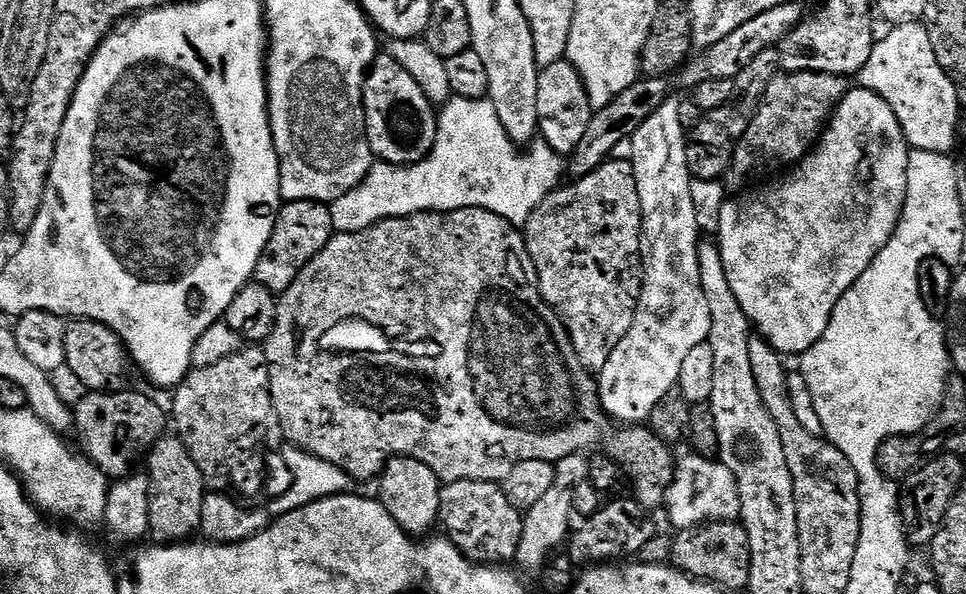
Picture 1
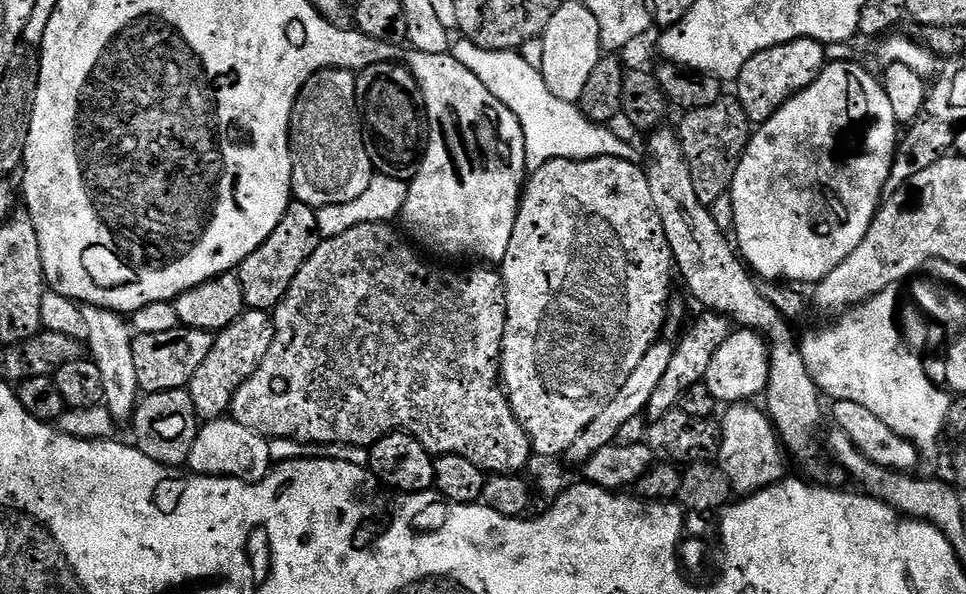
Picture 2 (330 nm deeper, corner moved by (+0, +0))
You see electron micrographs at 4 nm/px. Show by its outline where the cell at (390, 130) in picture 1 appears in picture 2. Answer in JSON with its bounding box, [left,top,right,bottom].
[356,63,428,181]

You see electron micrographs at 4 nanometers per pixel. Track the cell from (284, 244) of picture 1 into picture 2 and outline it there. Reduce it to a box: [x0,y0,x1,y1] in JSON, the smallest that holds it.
[238,202,322,309]

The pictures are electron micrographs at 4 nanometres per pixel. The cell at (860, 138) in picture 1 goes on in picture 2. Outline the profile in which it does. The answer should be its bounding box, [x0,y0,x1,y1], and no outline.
[732,62,898,286]

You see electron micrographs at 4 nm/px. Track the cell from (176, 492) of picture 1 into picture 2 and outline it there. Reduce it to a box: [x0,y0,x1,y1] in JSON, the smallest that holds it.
[130,388,198,469]

